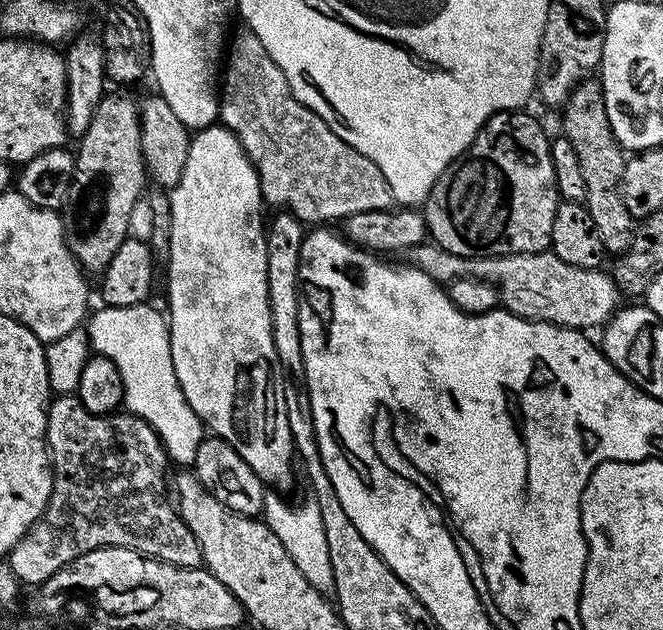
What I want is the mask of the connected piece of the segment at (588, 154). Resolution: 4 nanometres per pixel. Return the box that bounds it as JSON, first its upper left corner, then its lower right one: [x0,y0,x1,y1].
[562,79,634,253]

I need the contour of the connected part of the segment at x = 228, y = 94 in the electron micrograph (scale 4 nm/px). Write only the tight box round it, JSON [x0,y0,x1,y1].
[218,26,393,222]

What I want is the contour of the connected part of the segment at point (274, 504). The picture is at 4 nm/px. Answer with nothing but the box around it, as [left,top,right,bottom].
[262,491,334,593]

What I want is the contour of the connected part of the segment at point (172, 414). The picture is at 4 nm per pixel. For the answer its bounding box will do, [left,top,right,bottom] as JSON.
[44,302,206,466]

